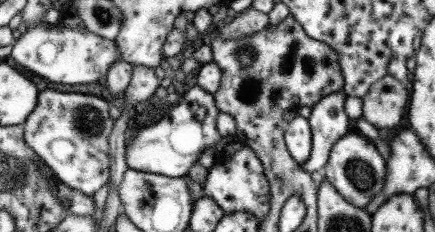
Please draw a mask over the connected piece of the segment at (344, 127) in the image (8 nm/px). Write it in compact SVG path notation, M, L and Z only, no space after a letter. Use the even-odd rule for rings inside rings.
M343 90L322 97L319 103L312 107L307 122L311 130L311 150L306 162L300 164L300 169L311 173L321 172L326 164L330 148L340 136L348 132L349 119L344 114Z

